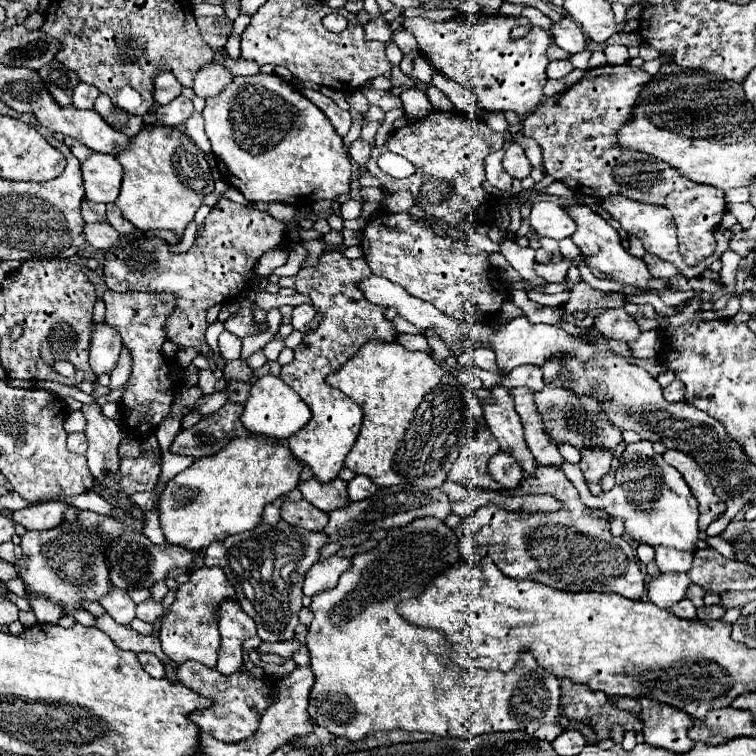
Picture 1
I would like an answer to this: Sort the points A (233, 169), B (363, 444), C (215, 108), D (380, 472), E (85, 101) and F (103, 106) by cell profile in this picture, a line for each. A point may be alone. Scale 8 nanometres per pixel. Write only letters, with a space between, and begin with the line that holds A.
A C
B D
E
F

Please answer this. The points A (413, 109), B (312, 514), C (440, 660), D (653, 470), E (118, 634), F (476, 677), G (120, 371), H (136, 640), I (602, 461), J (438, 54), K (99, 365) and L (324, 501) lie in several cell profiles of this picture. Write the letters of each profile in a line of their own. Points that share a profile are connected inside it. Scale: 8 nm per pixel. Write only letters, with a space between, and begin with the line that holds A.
A
B
C F
D
E H
G
I
J
K
L

